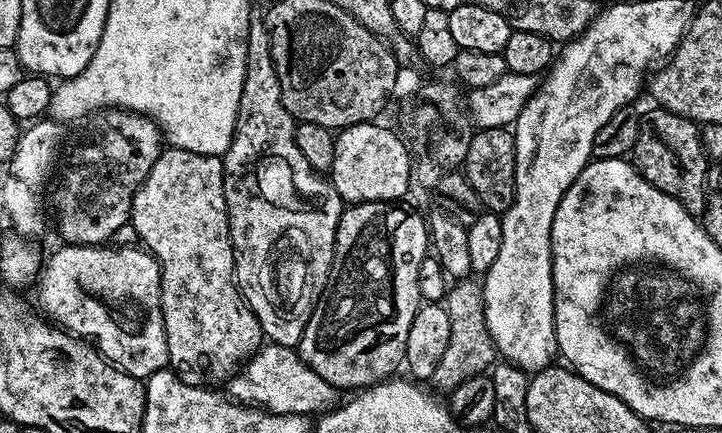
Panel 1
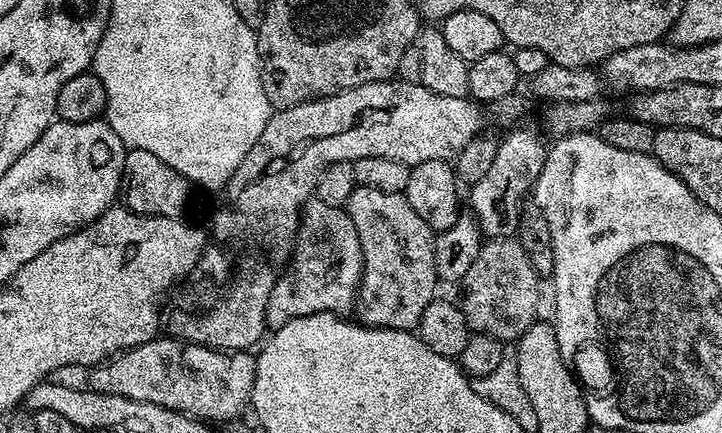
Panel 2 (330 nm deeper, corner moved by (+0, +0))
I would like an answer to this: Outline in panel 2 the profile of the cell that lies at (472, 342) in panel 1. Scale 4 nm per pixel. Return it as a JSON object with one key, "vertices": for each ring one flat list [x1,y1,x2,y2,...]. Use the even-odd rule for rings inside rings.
{"vertices":[[498,236,483,241,478,250,478,258,474,258,474,266,466,270,458,303,464,312,469,329,481,336,492,336,496,340,516,342,532,324,537,323,536,307,540,304,541,277,532,268,532,258,512,236]]}

